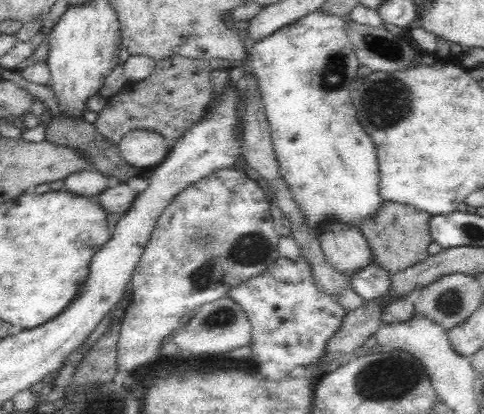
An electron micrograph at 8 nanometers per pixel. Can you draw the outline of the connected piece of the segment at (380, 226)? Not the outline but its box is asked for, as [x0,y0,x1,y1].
[357,201,431,273]

